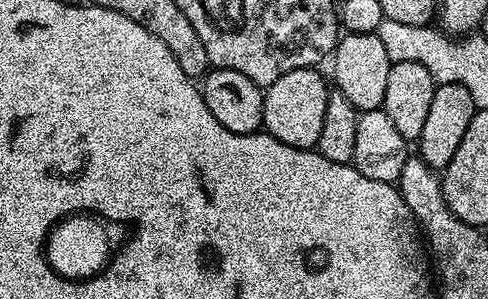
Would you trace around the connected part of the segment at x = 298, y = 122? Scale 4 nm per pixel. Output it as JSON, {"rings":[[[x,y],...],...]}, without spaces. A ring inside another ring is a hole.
{"rings":[[[318,67],[292,69],[292,73],[284,73],[280,81],[272,81],[272,85],[265,88],[262,97],[262,127],[265,134],[296,149],[309,151],[317,148],[320,128],[324,125],[324,109],[328,109],[331,93],[327,76],[325,79],[320,72]]]}

